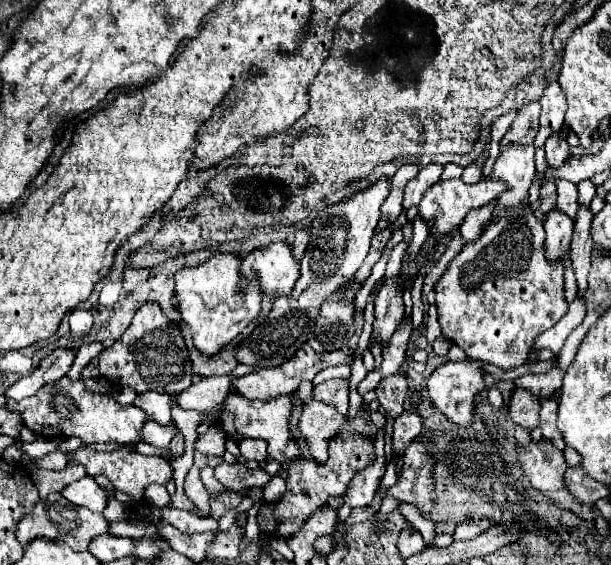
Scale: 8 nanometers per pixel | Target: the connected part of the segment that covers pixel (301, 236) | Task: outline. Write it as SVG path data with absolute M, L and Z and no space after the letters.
M300 228L294 236L294 242L292 242L292 252L294 252L294 258L300 260L304 250L306 250L306 244L308 244L308 230L306 228Z

